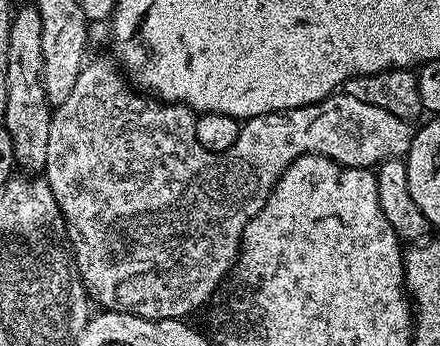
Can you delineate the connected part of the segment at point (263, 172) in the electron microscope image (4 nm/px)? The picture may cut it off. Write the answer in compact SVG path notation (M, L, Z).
M114 57L95 58L86 63L80 74L77 76L77 82L73 87L73 92L66 97L65 102L60 106L54 107L51 112L51 123L49 124L49 152L45 156L45 164L47 169L45 177L47 183L50 184L51 190L57 192L65 192L65 184L75 184L75 182L83 182L83 180L99 180L99 172L121 172L127 166L127 176L131 176L131 188L135 188L135 184L139 182L139 190L143 186L143 200L147 204L149 210L149 228L151 228L151 256L155 258L155 266L83 266L79 269L79 275L83 281L83 286L87 290L87 297L92 303L100 302L103 310L116 310L122 314L136 314L142 318L178 318L186 319L186 314L191 314L194 310L202 311L204 307L211 301L211 295L216 293L223 279L231 273L231 267L235 265L239 256L239 247L243 240L243 230L249 224L249 220L253 220L257 216L257 212L261 212L261 208L267 203L267 197L271 195L271 189L275 186L277 179L285 172L285 168L289 168L289 164L293 160L300 158L302 154L320 154L326 158L332 158L333 161L339 163L340 167L345 166L362 166L364 168L378 167L379 163L384 162L387 158L403 158L409 152L411 140L413 137L413 126L406 118L398 118L389 112L385 112L383 108L376 108L373 104L365 104L361 100L357 100L354 96L342 92L336 92L323 98L320 102L314 102L308 106L301 108L293 108L292 110L282 110L281 112L273 112L272 114L262 114L256 118L248 118L239 127L239 135L237 136L237 144L233 144L233 148L229 148L220 154L209 152L205 148L201 148L201 144L197 144L197 132L195 131L196 111L183 106L179 102L160 102L154 96L148 96L146 93L140 92L136 87L127 81L120 63Z

